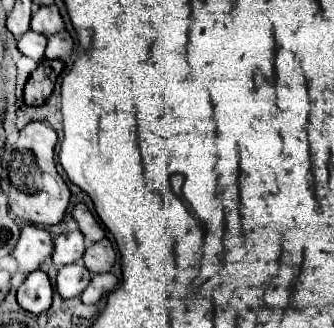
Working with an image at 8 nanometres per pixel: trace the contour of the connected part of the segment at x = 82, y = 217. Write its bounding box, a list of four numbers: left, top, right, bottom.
[73,203,105,245]

